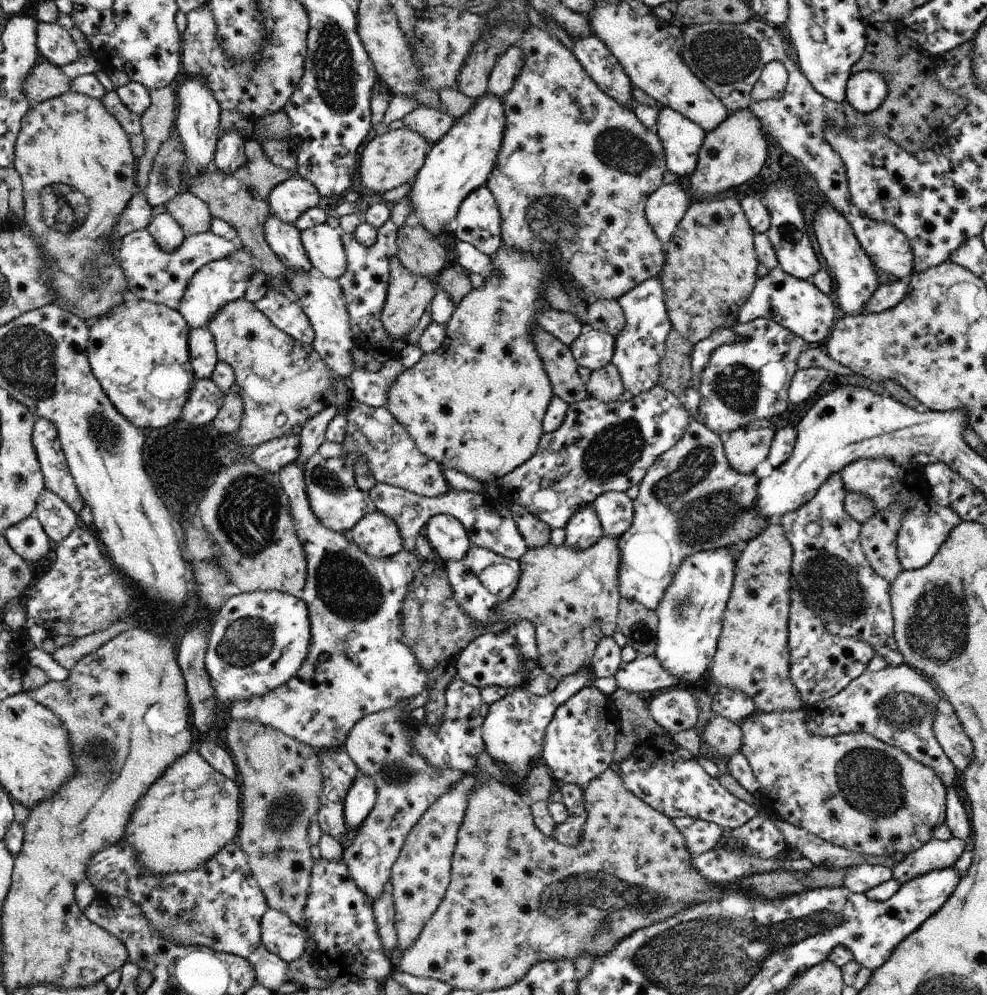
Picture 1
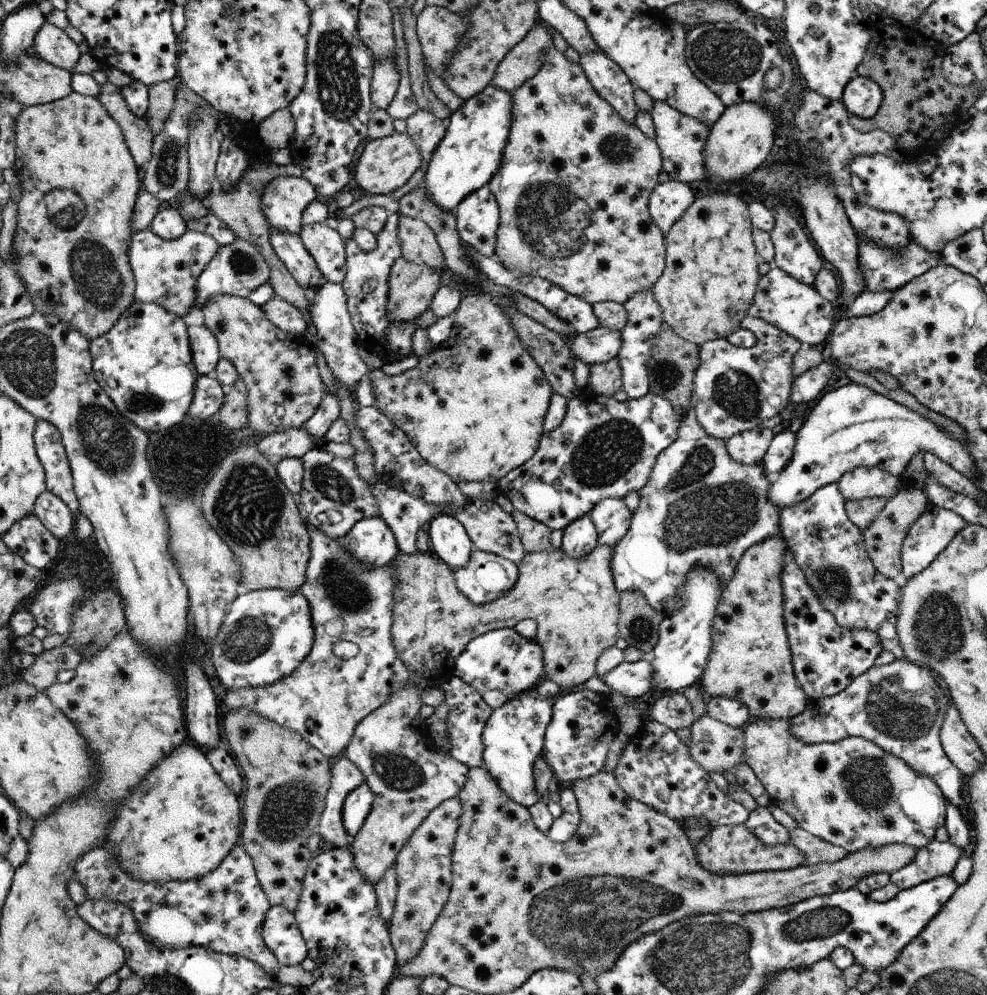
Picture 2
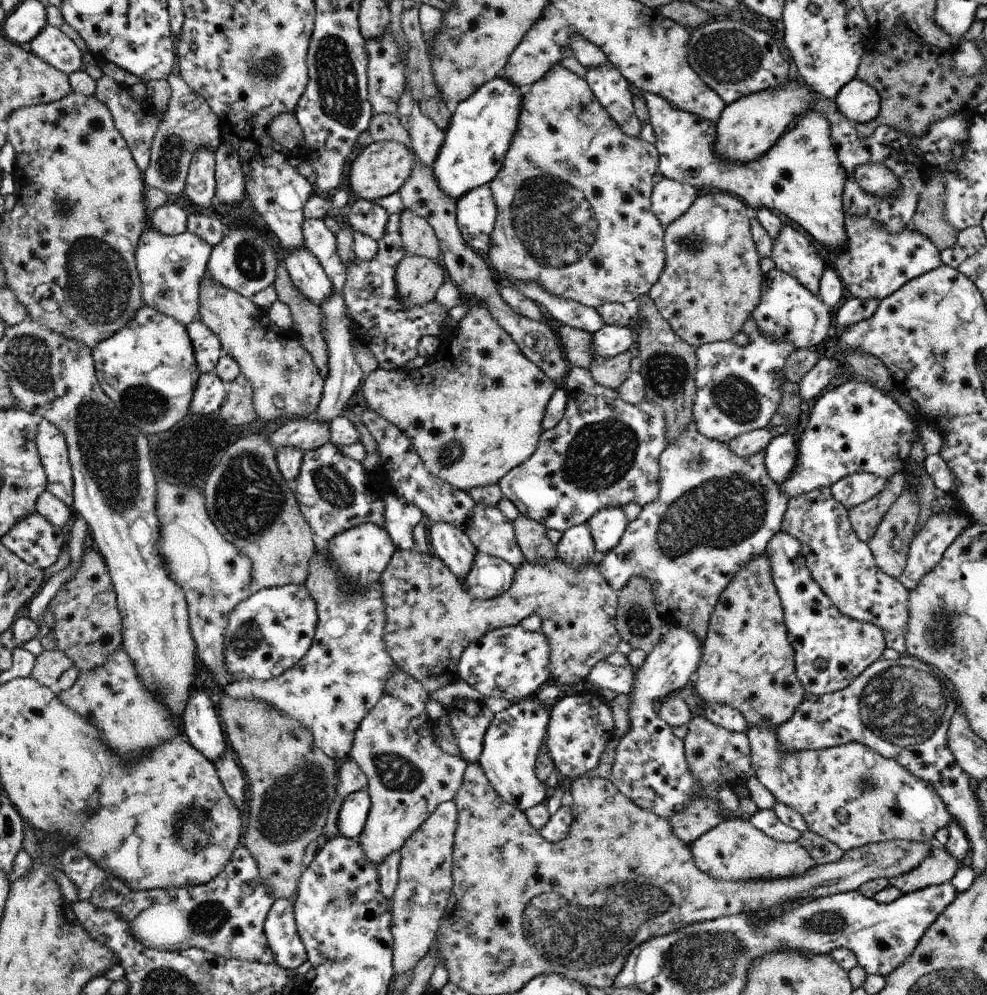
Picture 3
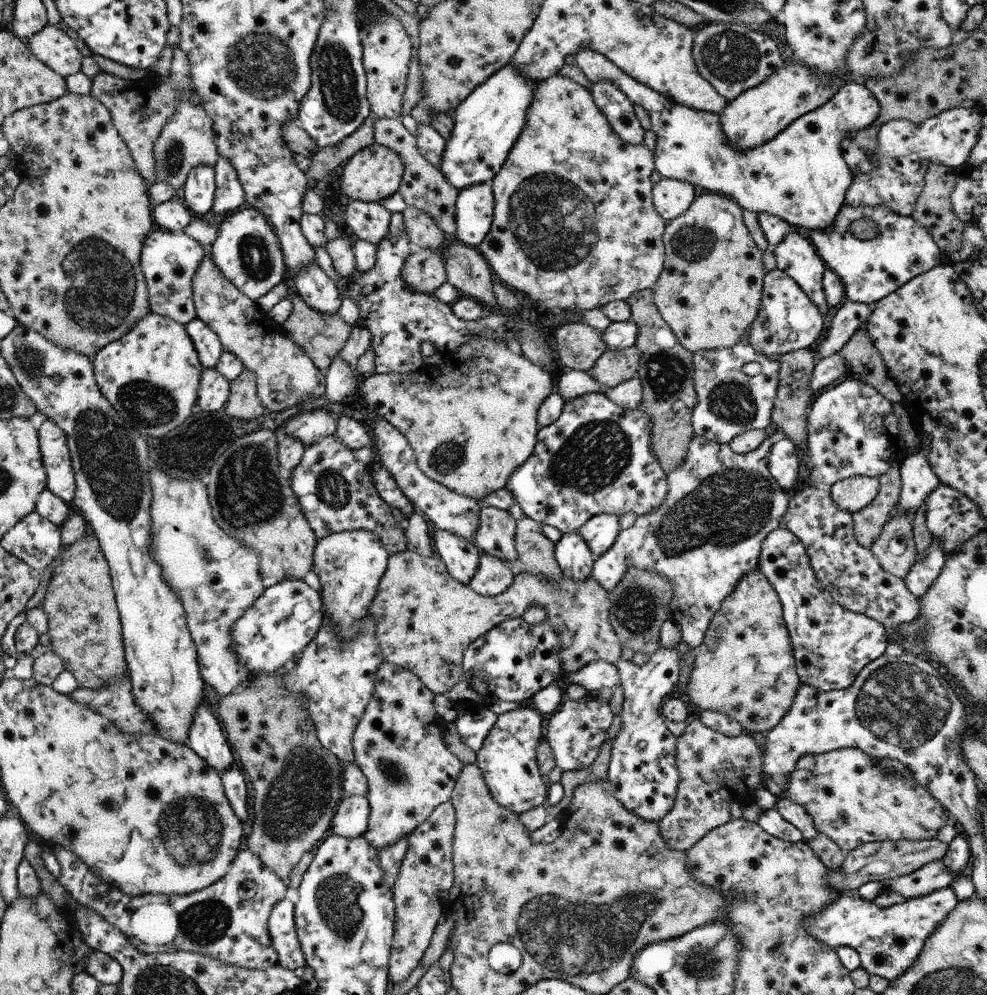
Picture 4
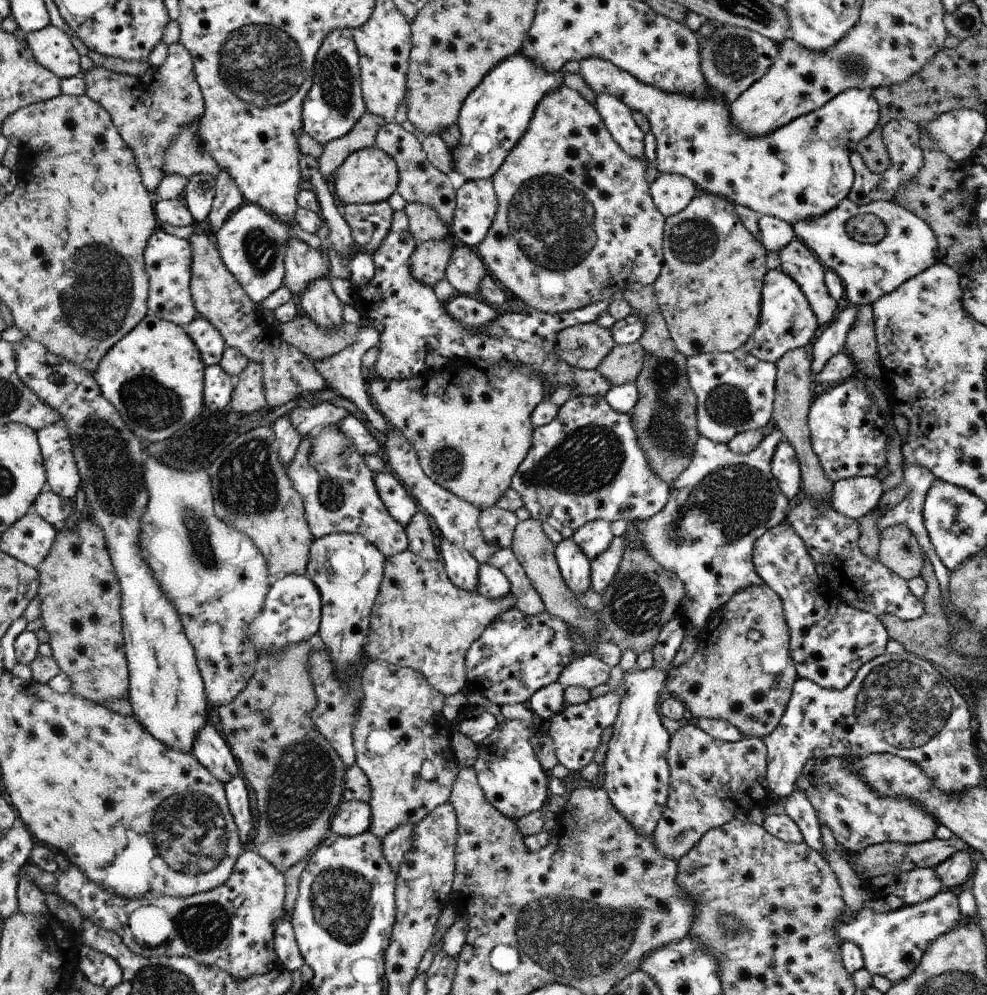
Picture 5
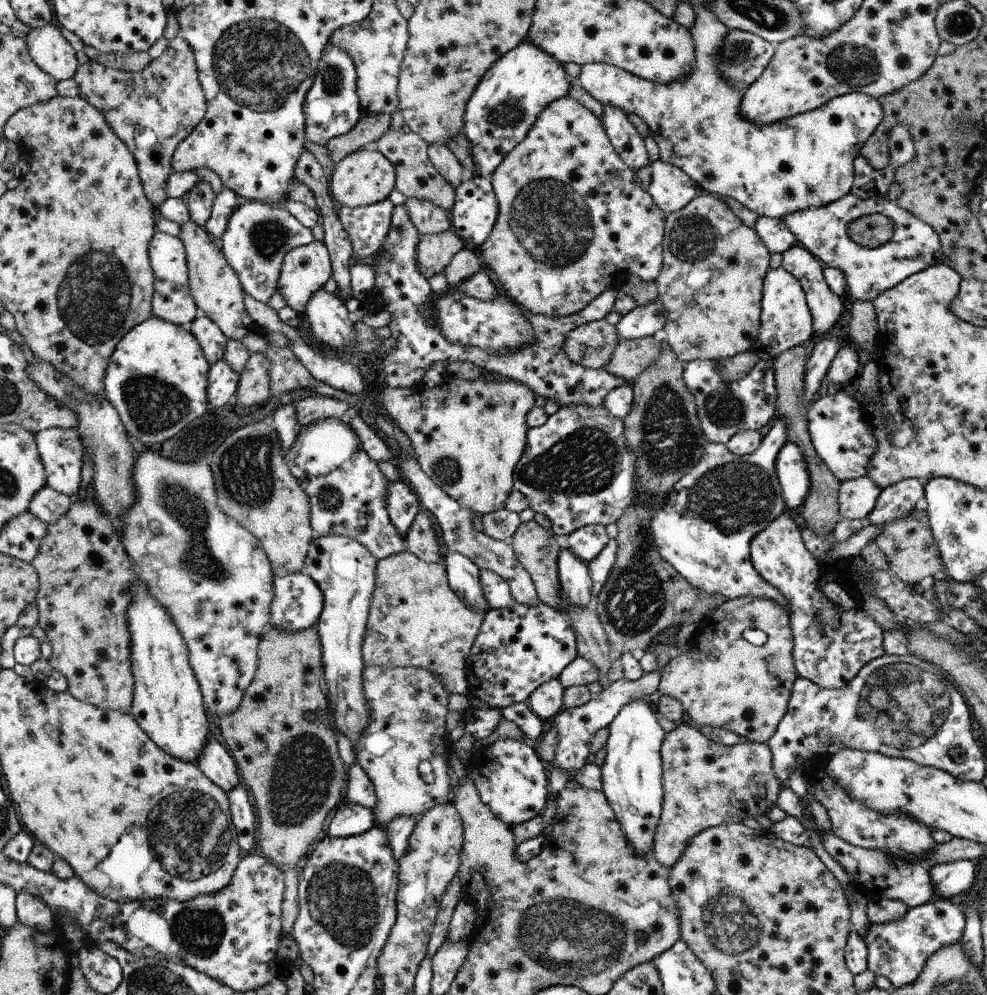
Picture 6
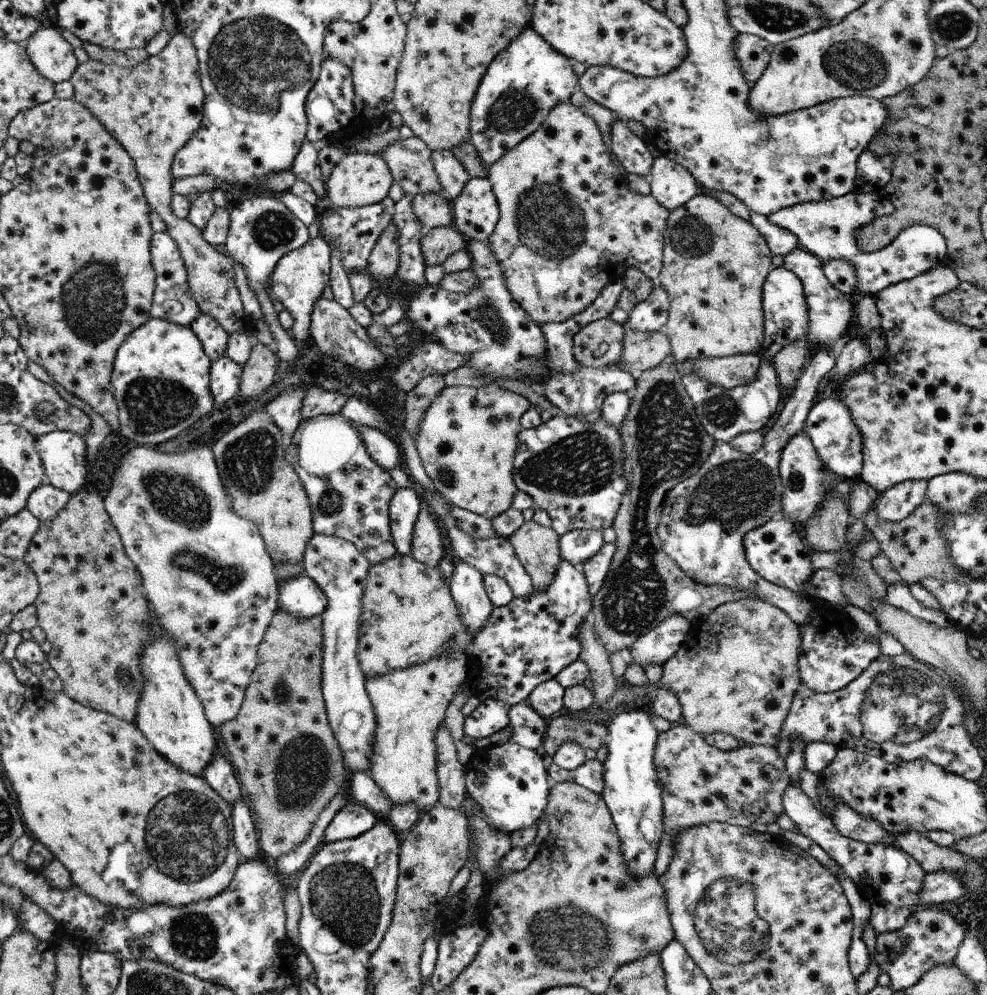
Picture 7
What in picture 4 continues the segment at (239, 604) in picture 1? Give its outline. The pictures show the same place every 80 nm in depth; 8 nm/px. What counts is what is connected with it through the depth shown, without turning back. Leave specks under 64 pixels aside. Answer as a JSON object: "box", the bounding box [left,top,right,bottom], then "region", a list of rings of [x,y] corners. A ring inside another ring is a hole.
{"box":[232,578,323,678],"region":[[[293,578],[268,584],[264,594],[251,607],[248,607],[248,610],[245,610],[232,629],[234,649],[240,660],[248,666],[251,678],[258,673],[275,673],[282,670],[284,666],[289,667],[293,664],[322,628],[323,609],[322,594],[311,588],[304,579]]]}

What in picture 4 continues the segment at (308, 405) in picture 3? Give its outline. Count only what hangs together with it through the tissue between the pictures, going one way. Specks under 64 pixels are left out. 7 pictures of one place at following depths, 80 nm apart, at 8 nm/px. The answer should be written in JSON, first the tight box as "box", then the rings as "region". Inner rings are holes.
{"box":[194,249,326,412],"region":[[[211,249],[206,250],[206,257],[203,258],[194,276],[194,301],[195,309],[198,311],[198,318],[207,323],[219,338],[223,341],[224,350],[235,354],[243,363],[246,369],[251,370],[258,378],[258,393],[266,407],[267,412],[280,412],[286,408],[301,403],[310,397],[319,397],[326,393],[326,373],[321,371],[310,359],[304,350],[294,343],[294,341],[284,334],[278,334],[277,324],[266,326],[266,314],[262,308],[258,308],[258,303],[248,298],[243,291],[230,282],[223,271],[216,266]]]}

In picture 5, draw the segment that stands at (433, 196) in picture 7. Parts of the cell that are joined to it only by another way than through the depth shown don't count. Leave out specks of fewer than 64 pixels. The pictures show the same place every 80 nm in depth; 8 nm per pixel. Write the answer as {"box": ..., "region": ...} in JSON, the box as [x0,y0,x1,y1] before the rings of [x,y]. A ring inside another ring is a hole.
{"box":[404,202,451,246],"region":[[[409,202],[406,203],[404,209],[416,246],[429,240],[439,241],[451,235],[450,227],[447,226],[434,207],[421,202]]]}

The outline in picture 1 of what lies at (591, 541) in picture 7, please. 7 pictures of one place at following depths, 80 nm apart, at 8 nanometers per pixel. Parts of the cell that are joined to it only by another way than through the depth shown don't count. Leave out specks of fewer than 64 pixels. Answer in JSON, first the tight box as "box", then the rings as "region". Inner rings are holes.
{"box":[594,492,635,539],"region":[[[626,492],[604,493],[594,502],[595,513],[603,527],[603,536],[619,539],[631,528],[635,503]]]}

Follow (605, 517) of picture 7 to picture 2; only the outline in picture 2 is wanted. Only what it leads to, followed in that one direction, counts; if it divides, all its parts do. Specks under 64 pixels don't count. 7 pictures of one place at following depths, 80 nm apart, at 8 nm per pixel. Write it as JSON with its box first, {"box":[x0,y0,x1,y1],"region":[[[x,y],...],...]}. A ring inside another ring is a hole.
{"box":[498,391,682,531],"region":[[[582,391],[567,401],[562,424],[543,433],[535,456],[498,482],[500,493],[510,499],[516,511],[544,523],[552,531],[563,531],[571,522],[590,514],[600,501],[624,499],[630,492],[640,492],[650,481],[659,454],[677,440],[682,426],[680,418],[670,400],[652,392],[639,399],[617,401],[614,397]]]}

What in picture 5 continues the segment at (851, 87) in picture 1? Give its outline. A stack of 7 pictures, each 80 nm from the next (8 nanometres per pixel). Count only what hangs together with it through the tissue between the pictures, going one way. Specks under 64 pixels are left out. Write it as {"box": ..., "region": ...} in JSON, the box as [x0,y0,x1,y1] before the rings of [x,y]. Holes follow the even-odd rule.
{"box":[579,58,880,226],"region":[[[587,58],[584,61],[580,61],[579,75],[581,79],[586,82],[586,84],[597,94],[601,95],[606,93],[616,98],[619,98],[626,106],[629,106],[632,110],[637,110],[642,112],[644,116],[648,119],[650,123],[650,132],[656,137],[657,140],[657,157],[655,158],[655,163],[657,164],[657,169],[662,173],[676,173],[684,175],[691,179],[695,186],[700,186],[702,190],[713,195],[719,195],[724,197],[728,201],[735,203],[737,205],[745,206],[746,208],[754,210],[761,215],[768,215],[771,217],[779,218],[784,220],[784,222],[791,223],[792,226],[795,222],[803,221],[804,219],[809,219],[810,217],[815,217],[829,210],[835,209],[839,205],[839,202],[843,200],[844,197],[848,196],[851,189],[854,188],[856,183],[855,169],[851,165],[851,154],[853,152],[854,145],[857,145],[864,137],[867,137],[879,124],[880,113],[879,113],[879,101],[870,92],[858,89],[848,89],[840,93],[838,96],[833,97],[831,101],[828,101],[826,105],[821,106],[817,111],[812,111],[811,113],[799,116],[794,120],[790,121],[787,125],[781,126],[779,129],[772,131],[770,134],[764,136],[753,136],[743,133],[736,125],[733,125],[731,112],[729,111],[729,104],[724,101],[718,101],[719,98],[712,87],[708,87],[707,90],[710,92],[705,97],[693,97],[689,94],[684,93],[673,93],[655,86],[650,86],[648,83],[642,82],[639,78],[636,78],[633,74],[628,74],[628,71],[622,70],[620,67],[614,66],[610,61],[605,61],[604,59],[597,58]]]}

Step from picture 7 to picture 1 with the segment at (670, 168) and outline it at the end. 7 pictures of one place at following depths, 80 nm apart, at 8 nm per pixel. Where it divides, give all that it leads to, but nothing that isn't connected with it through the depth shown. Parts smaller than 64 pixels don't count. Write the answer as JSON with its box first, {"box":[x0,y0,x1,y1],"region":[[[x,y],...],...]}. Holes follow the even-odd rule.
{"box":[646,183,691,244],"region":[[[679,183],[660,185],[646,202],[648,222],[665,244],[672,238],[680,220],[690,208],[691,196]]]}

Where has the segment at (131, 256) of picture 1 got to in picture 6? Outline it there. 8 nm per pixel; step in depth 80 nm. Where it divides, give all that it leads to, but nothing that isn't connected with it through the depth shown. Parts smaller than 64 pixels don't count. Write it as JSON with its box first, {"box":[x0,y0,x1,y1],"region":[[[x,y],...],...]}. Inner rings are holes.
{"box":[150,231,201,326],"region":[[[156,231],[150,242],[150,259],[155,273],[151,314],[178,326],[189,326],[201,313],[189,286],[189,268],[184,242],[176,235]]]}

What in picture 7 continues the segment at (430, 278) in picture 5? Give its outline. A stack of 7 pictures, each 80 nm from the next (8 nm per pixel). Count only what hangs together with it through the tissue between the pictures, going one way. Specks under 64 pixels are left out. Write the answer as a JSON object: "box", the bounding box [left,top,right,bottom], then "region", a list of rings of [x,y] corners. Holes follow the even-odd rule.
{"box":[422,224,466,267],"region":[[[453,224],[430,230],[422,238],[426,267],[441,265],[451,254],[465,250],[466,238]]]}

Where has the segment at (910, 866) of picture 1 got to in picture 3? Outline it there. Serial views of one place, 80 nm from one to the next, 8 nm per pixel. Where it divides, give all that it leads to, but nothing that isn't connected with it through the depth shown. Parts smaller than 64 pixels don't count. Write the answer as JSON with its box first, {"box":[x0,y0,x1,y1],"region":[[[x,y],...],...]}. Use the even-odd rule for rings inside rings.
{"box":[889,842,960,894],"region":[[[934,842],[930,848],[930,854],[920,862],[920,866],[890,878],[889,885],[900,890],[901,894],[908,894],[908,892],[922,890],[926,886],[951,882],[960,866],[960,862],[954,856],[950,856],[946,846]]]}

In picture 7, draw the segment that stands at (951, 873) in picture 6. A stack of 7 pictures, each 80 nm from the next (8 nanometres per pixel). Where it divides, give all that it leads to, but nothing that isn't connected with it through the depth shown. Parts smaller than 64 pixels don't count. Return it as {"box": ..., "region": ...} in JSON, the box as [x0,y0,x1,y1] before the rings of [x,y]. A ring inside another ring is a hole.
{"box":[917,872,964,908],"region":[[[945,872],[926,873],[917,900],[918,908],[946,904],[964,894],[964,885],[959,875]]]}

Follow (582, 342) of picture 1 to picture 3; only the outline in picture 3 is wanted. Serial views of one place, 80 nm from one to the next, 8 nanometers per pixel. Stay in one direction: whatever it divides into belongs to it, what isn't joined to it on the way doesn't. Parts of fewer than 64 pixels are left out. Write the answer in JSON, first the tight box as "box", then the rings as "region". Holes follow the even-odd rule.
{"box":[592,325,636,358],"region":[[[605,325],[592,336],[594,358],[614,358],[636,345],[636,337],[628,326]]]}

